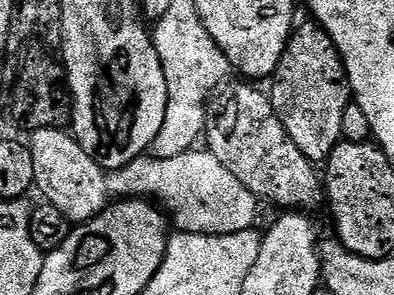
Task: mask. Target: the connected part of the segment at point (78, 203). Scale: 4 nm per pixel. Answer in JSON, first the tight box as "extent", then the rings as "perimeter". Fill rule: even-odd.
{"extent":[28,127,110,225],"perimeter":[[[55,127],[31,131],[28,147],[33,157],[34,188],[73,225],[86,223],[108,206],[110,197],[106,172],[99,167],[74,136]]]}

